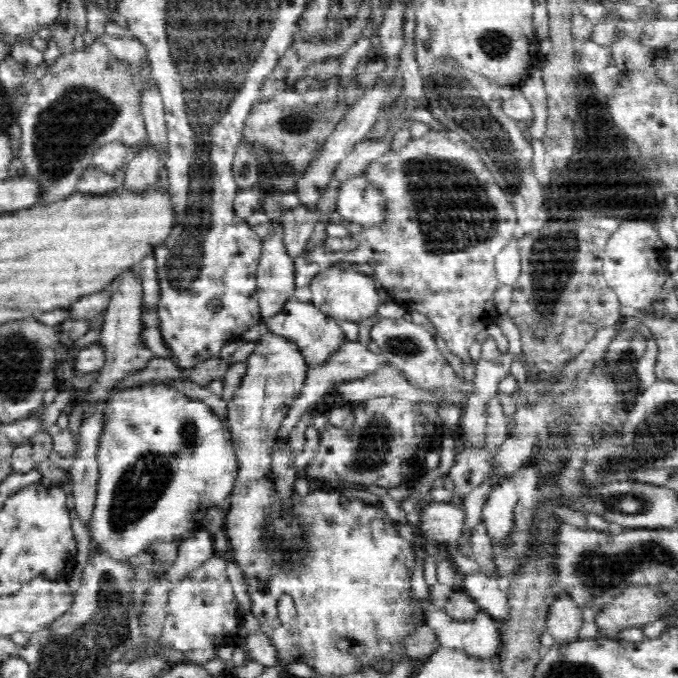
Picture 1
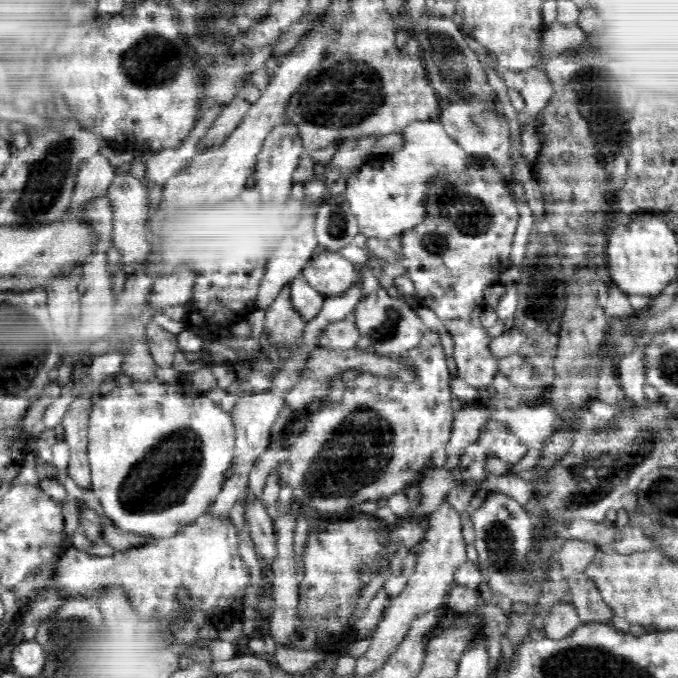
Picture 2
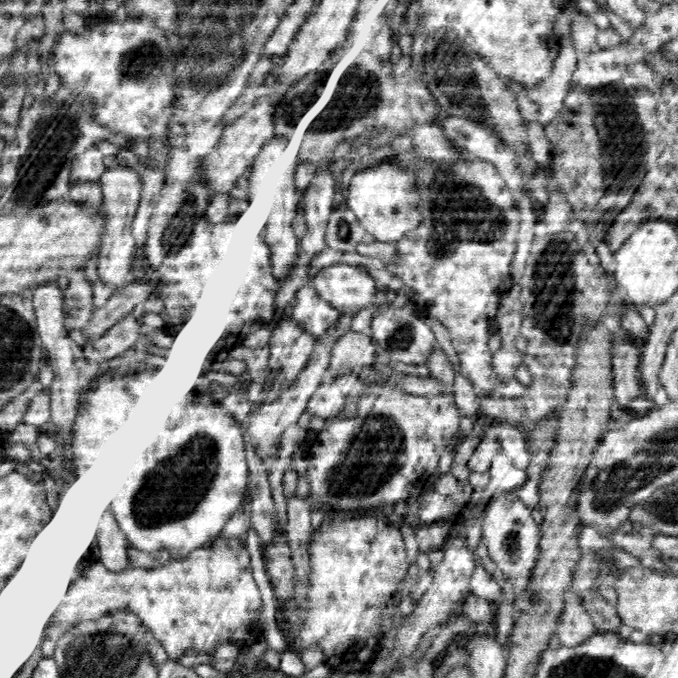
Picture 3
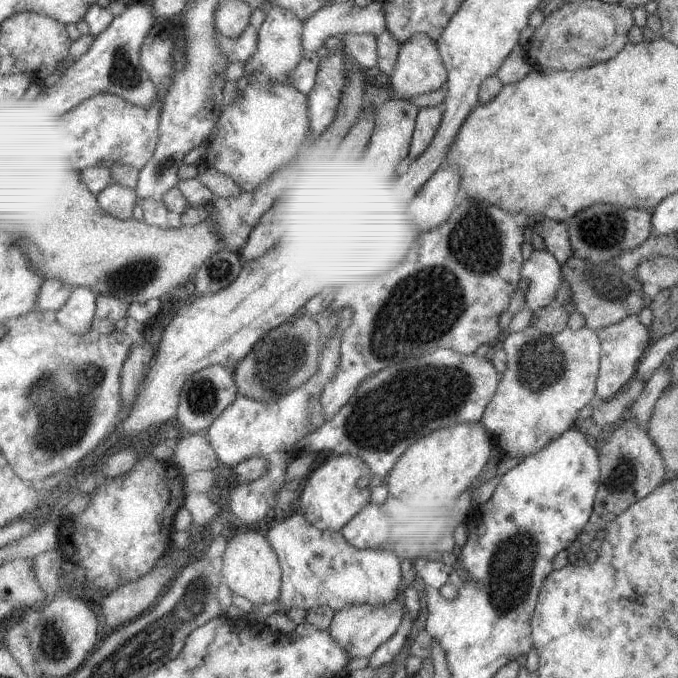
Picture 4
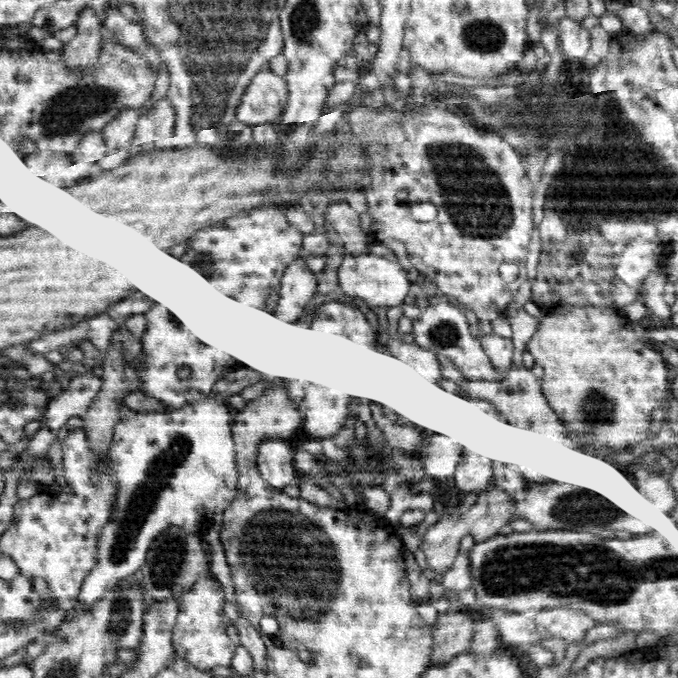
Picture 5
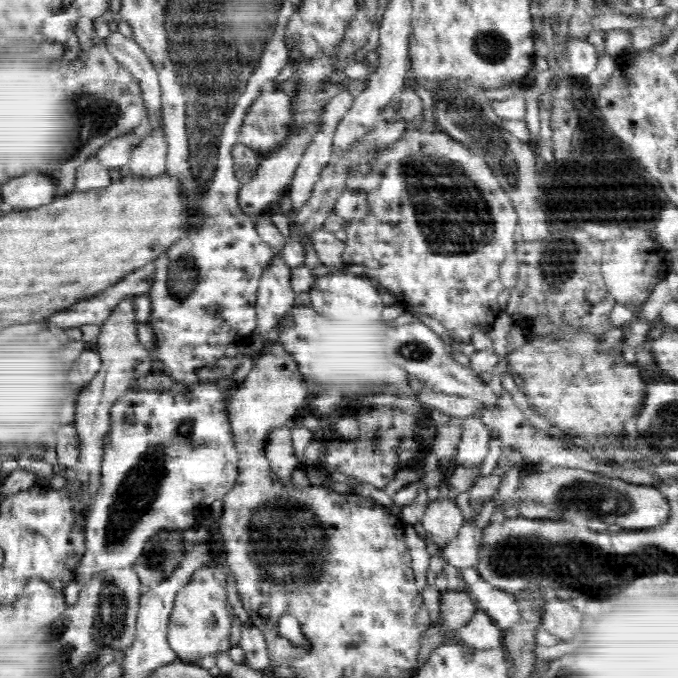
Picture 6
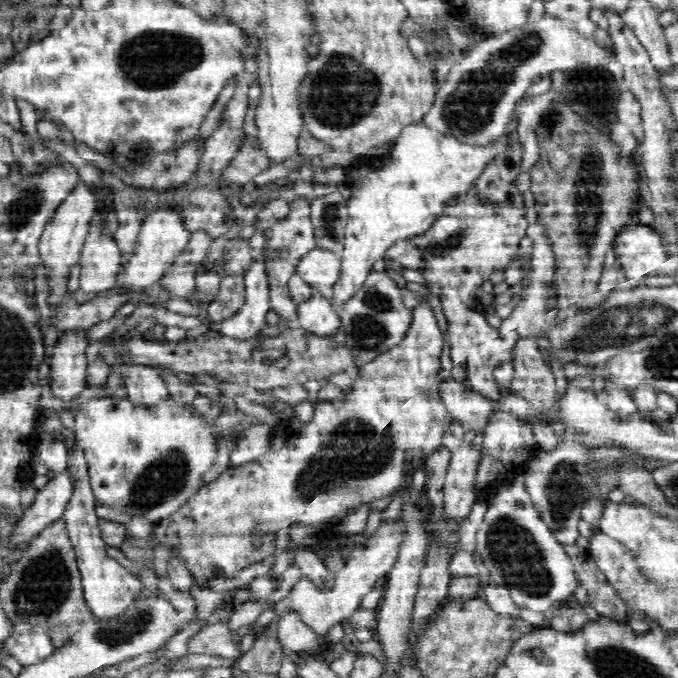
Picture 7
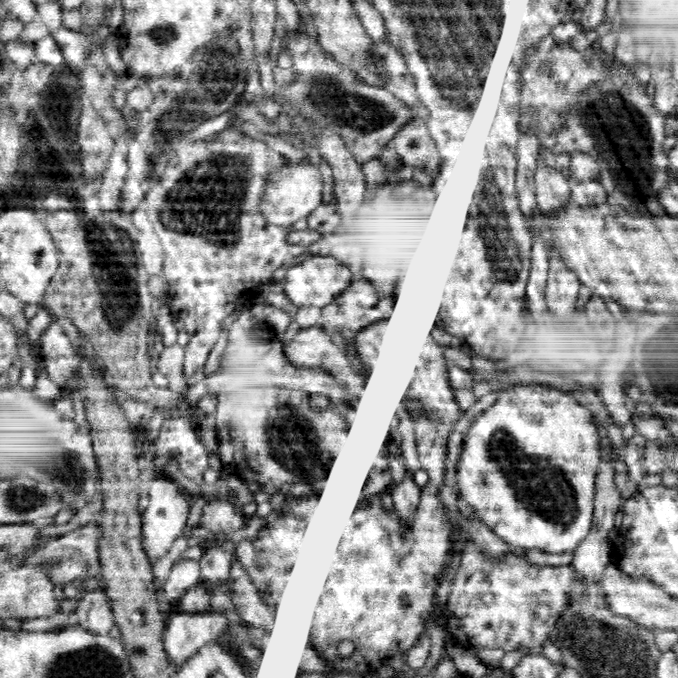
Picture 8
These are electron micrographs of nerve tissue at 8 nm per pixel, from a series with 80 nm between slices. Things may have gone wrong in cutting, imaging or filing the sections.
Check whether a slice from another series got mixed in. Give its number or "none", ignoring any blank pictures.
4

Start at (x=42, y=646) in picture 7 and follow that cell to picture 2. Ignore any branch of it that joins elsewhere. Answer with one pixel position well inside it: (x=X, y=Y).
(x=27, y=659)

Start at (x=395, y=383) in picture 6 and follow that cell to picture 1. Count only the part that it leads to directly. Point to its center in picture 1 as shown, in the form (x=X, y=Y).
(x=353, y=362)

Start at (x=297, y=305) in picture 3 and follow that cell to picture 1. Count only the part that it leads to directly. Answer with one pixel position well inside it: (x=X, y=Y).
(x=318, y=336)

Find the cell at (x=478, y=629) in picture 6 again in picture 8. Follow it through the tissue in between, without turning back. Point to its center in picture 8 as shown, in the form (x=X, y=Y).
(x=186, y=633)

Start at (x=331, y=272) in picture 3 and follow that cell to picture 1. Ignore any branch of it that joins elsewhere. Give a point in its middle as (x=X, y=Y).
(x=344, y=295)

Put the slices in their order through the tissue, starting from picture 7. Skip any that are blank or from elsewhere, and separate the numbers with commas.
7, 2, 3, 8, 1, 6, 5

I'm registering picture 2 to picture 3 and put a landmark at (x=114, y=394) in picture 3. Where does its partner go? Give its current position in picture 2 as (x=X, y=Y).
(x=127, y=402)

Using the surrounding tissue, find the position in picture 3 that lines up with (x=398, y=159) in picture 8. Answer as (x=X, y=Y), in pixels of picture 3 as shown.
(x=262, y=160)

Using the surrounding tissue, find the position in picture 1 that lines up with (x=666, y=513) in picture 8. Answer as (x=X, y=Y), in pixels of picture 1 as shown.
(x=23, y=509)

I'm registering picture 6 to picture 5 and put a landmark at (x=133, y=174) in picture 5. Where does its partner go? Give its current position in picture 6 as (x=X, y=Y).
(x=111, y=194)

